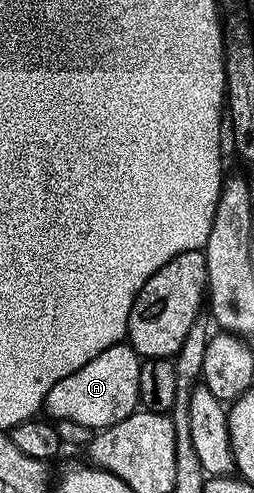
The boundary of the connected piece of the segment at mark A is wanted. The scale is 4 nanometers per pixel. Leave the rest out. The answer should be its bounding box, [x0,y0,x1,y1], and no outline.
[42,342,142,430]

